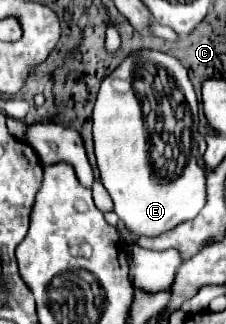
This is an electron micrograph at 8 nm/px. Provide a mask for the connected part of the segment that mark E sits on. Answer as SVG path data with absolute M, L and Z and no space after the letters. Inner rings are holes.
M144 49L128 55L100 85L94 105L94 153L102 185L114 201L116 215L126 223L128 231L138 235L160 235L174 229L178 223L194 219L206 201L204 171L198 167L198 145L192 139L192 129L198 127L198 101L186 69L172 55ZM142 61L152 61L160 73L162 93L156 103L136 101L134 71Z

